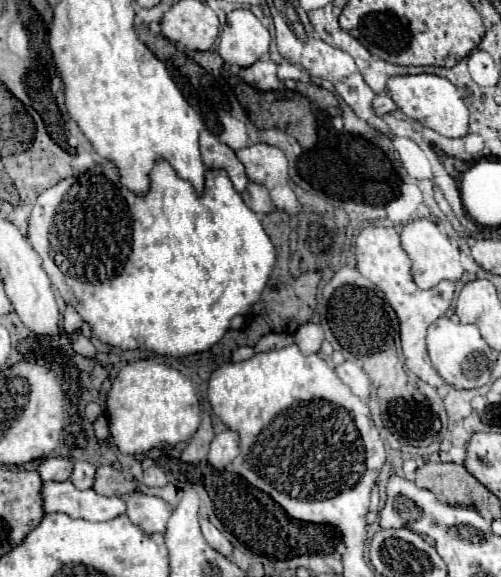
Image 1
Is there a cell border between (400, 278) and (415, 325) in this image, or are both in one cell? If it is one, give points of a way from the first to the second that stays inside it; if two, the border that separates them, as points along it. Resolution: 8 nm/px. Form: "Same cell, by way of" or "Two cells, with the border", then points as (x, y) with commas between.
Same cell, by way of (391, 278), (395, 289), (415, 315)

